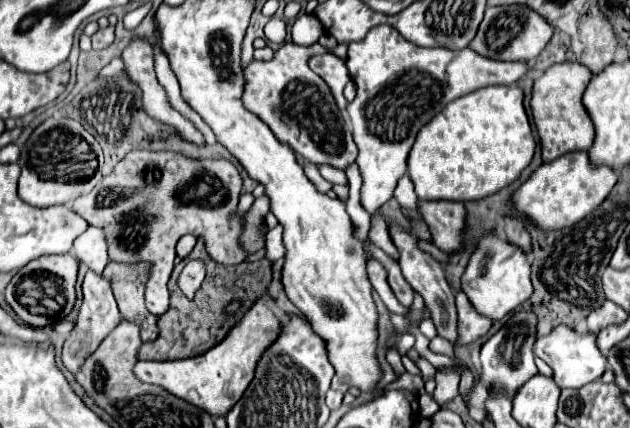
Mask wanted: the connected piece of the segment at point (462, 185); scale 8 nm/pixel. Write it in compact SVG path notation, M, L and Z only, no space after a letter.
M489 86L447 104L421 132L409 152L407 168L421 200L469 202L491 196L519 178L535 152L535 138L519 86Z

